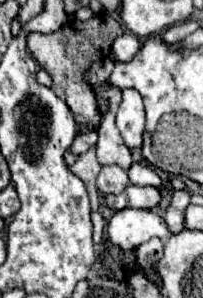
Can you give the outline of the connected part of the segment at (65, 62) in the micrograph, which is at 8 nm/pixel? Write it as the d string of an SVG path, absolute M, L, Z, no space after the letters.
M105 16L105 22L101 18L95 18L95 20L97 20L97 26L91 24L91 22L83 22L85 24L83 34L79 30L71 28L71 26L65 26L61 30L57 30L57 32L51 32L51 34L29 32L29 36L27 36L27 48L31 50L33 58L51 74L55 94L61 96L71 106L71 110L75 112L81 128L85 128L85 126L95 128L99 124L95 96L93 96L91 86L85 82L85 72L91 68L95 58L105 56L105 50L103 50L105 44L99 38L103 38L101 34L107 34L107 54L109 54L113 40L123 34L123 26L117 20L113 20L111 16Z

